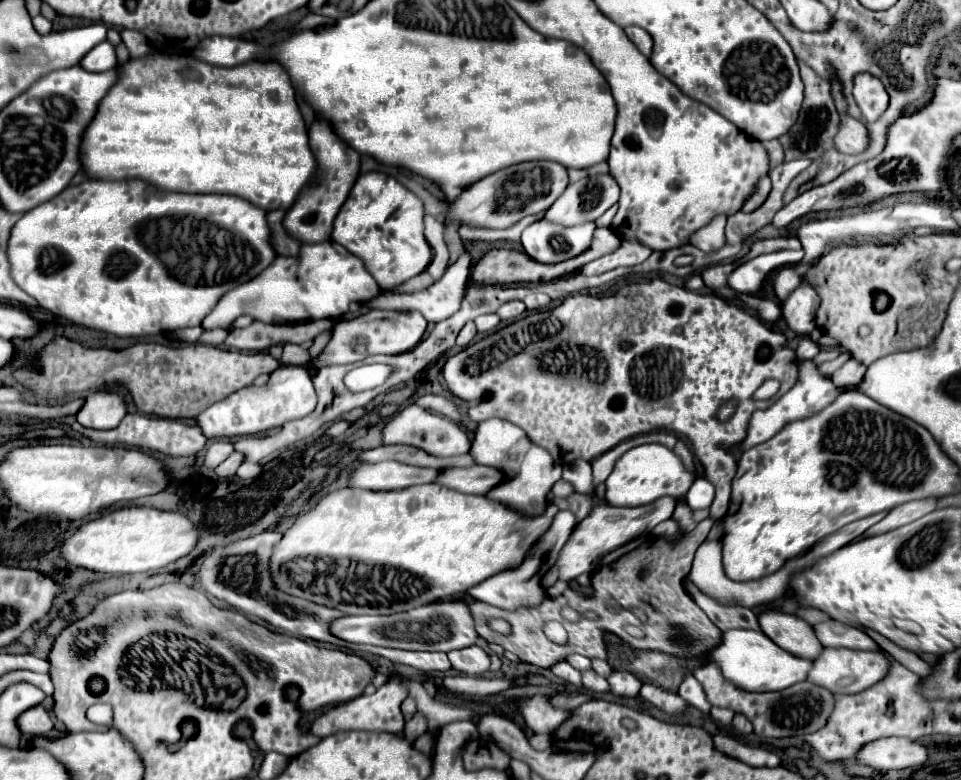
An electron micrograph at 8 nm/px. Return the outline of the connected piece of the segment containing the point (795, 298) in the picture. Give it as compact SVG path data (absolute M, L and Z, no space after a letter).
M804 282L794 292L790 292L786 300L780 302L782 318L786 320L788 328L794 330L798 336L808 336L812 328L816 328L814 312L818 304L818 294L812 290L810 284Z

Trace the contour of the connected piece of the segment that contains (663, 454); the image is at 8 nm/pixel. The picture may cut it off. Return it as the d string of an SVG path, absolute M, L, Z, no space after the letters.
M642 444L616 460L612 474L606 480L606 502L610 506L644 506L662 496L682 500L694 480L696 476L684 468L682 460L670 448L660 444Z

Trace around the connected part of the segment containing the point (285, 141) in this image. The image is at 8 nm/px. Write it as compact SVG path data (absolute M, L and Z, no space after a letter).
M146 54L142 58L130 58L128 62L118 66L118 82L108 90L102 98L96 116L90 120L82 134L80 144L80 164L88 178L94 180L130 180L138 178L150 182L152 186L166 190L166 192L220 192L220 194L234 194L262 210L288 210L296 200L296 194L310 182L310 176L316 172L316 160L308 148L308 134L306 124L302 120L298 102L294 100L294 88L290 84L288 74L282 70L280 64L272 62L248 62L234 68L218 68L198 58L180 58L180 56L162 56L162 54Z

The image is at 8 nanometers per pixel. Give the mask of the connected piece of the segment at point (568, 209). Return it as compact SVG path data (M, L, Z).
M596 174L582 178L562 192L562 196L544 214L546 220L576 226L582 222L594 222L620 198L620 186L612 174Z

